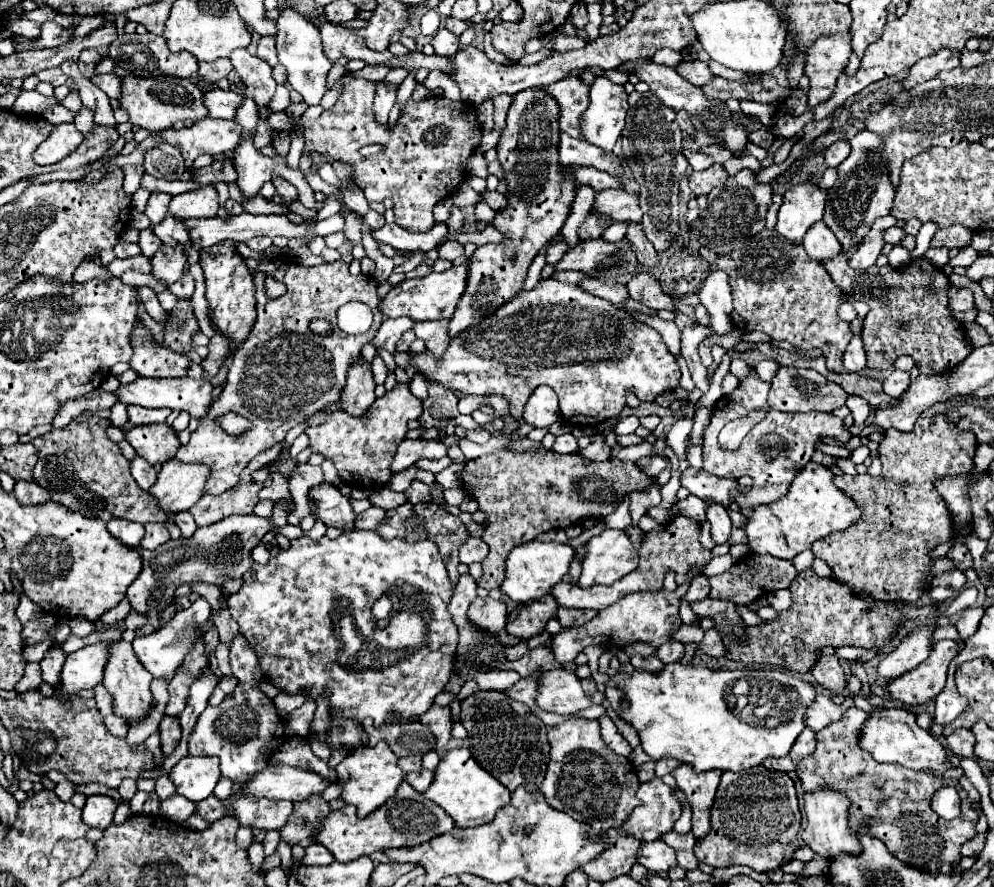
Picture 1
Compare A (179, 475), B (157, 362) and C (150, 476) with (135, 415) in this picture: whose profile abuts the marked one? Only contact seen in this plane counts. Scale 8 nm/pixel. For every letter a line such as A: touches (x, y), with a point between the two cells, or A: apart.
A: apart
B: apart
C: apart

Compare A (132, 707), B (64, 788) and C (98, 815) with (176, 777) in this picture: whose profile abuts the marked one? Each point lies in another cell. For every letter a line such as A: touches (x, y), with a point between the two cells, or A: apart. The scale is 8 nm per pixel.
A: apart
B: apart
C: apart

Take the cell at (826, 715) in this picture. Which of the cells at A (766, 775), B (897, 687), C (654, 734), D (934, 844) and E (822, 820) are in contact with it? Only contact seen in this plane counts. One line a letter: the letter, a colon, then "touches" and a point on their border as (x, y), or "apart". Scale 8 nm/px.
A: apart
B: apart
C: touches (806, 708)
D: touches (836, 720)
E: apart

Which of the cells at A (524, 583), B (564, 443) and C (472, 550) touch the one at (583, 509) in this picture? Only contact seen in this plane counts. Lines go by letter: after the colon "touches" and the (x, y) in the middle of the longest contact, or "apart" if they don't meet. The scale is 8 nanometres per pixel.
A: touches (508, 554)
B: touches (564, 453)
C: touches (487, 548)

